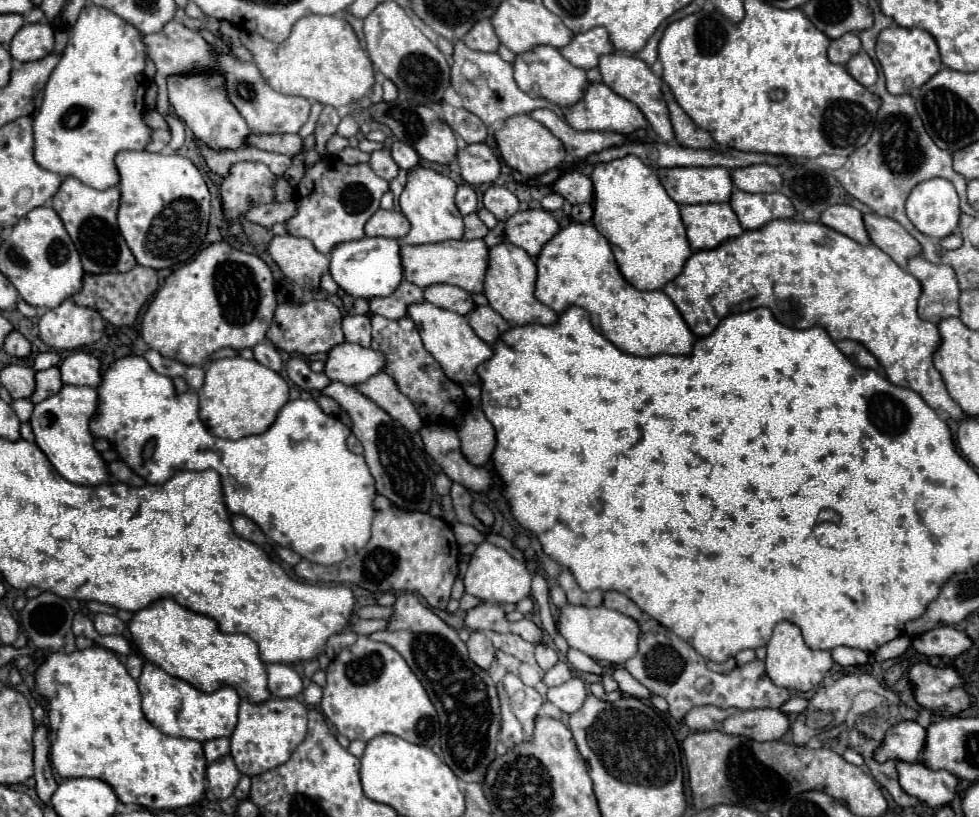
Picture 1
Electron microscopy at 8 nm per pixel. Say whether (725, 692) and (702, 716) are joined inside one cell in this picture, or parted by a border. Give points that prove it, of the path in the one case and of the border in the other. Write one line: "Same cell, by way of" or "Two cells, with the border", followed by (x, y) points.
Two cells, with the border (683, 722), (685, 715), (696, 706), (714, 705), (721, 709), (736, 707), (737, 709), (746, 710), (758, 708), (780, 709)

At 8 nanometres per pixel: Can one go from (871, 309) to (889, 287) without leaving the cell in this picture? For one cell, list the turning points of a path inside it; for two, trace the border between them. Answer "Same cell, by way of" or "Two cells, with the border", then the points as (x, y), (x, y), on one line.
Same cell, by way of (878, 298)

